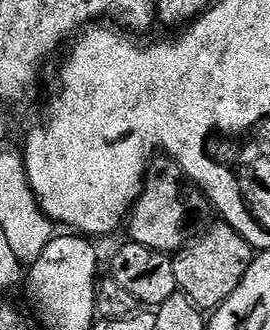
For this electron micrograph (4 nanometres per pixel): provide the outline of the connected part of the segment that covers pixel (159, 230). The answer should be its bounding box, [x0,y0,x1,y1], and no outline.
[126,156,188,255]

